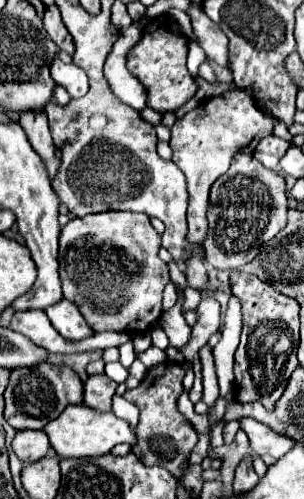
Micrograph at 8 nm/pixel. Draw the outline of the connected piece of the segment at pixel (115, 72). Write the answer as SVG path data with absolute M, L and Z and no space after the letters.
M134 21L130 27L120 31L118 41L114 43L114 47L104 63L104 77L120 101L124 101L130 107L140 111L146 107L146 89L134 75L130 75L130 71L126 67L126 53L140 39L140 33L136 33L138 27L140 27L140 21Z

